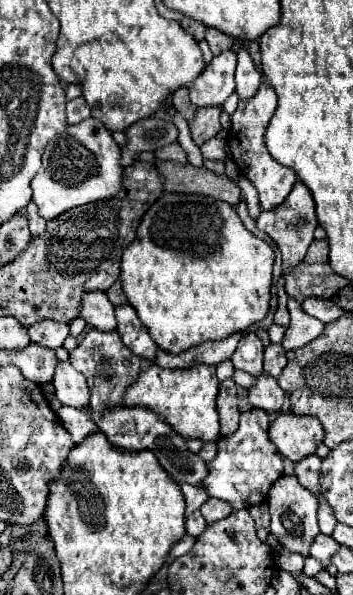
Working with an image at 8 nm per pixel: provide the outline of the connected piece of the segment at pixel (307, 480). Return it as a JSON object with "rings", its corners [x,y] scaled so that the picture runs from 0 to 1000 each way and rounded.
{"rings":[[[898,763],[864,766],[858,773],[836,776],[836,800],[864,820],[875,820],[892,830],[904,830],[904,793],[909,793],[909,770]]]}

